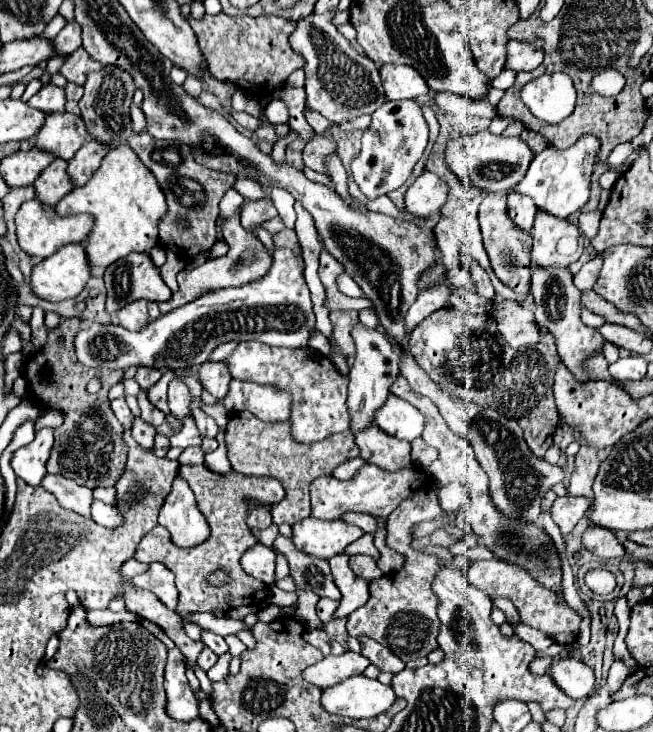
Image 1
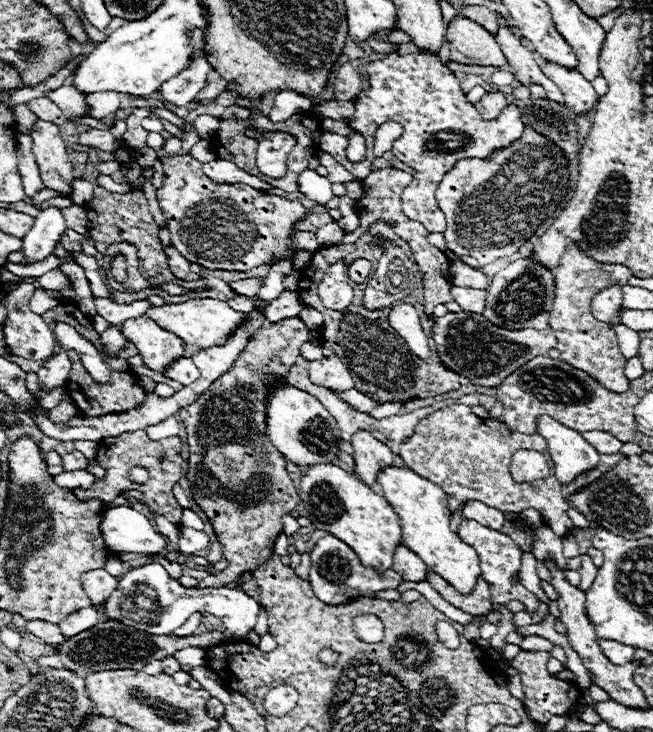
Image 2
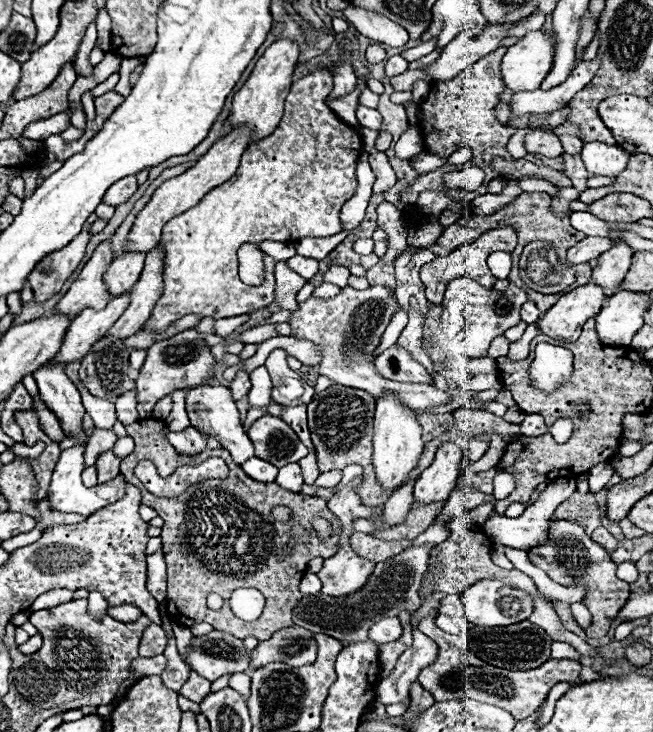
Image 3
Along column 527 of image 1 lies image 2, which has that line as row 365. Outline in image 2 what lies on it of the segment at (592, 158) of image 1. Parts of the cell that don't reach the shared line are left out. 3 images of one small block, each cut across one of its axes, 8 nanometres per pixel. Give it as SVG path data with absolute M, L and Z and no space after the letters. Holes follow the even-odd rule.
M180 358L172 364L172 368L168 368L166 376L182 382L186 386L186 384L192 384L196 378L200 378L200 370L196 368L196 364L190 358Z

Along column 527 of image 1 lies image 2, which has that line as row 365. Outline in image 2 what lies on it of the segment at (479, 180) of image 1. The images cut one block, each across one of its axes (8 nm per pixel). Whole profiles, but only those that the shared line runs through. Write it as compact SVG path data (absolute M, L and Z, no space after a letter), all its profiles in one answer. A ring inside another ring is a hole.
M140 316L124 320L120 332L138 348L144 366L156 374L164 374L172 366L172 362L186 354L184 342L156 326L156 322L152 322L150 318Z

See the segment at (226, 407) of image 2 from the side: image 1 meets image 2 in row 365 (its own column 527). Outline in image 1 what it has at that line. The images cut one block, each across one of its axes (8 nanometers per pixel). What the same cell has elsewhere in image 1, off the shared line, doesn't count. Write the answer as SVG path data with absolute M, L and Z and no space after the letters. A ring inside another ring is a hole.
M486 192L478 210L480 230L484 238L484 248L490 256L492 268L496 276L514 292L528 294L530 292L530 252L532 252L532 236L528 232L520 232L512 224L506 212L506 194L504 192Z

